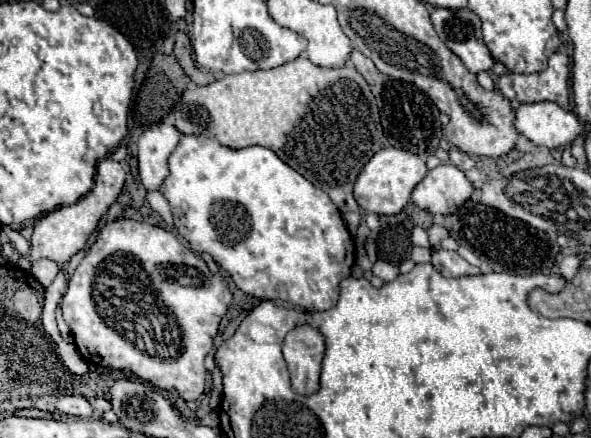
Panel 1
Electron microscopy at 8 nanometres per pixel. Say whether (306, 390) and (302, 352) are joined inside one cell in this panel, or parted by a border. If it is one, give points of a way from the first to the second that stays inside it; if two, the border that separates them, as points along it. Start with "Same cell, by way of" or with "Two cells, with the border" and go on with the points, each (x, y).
Same cell, by way of (304, 390)

